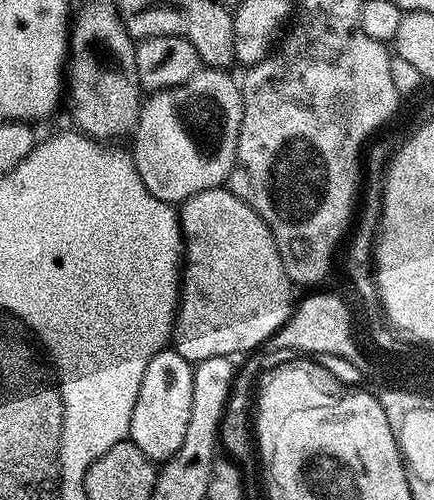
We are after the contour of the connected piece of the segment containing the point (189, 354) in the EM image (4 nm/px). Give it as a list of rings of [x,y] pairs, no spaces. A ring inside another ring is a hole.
[[[219,187],[217,189],[205,189],[196,195],[192,195],[188,200],[181,202],[180,220],[182,223],[182,240],[184,242],[184,264],[182,266],[182,287],[178,299],[178,312],[174,315],[172,348],[180,355],[184,355],[184,359],[188,359],[191,363],[197,363],[204,359],[216,359],[217,357],[234,359],[237,358],[237,353],[246,355],[254,351],[257,345],[258,348],[265,346],[266,340],[290,317],[292,308],[290,289],[292,290],[292,282],[284,271],[280,251],[276,247],[274,237],[270,234],[270,228],[264,223],[264,219],[260,215],[256,215],[256,211],[252,211],[252,207],[248,207],[248,203],[244,203],[236,194],[230,192],[229,188]]]

